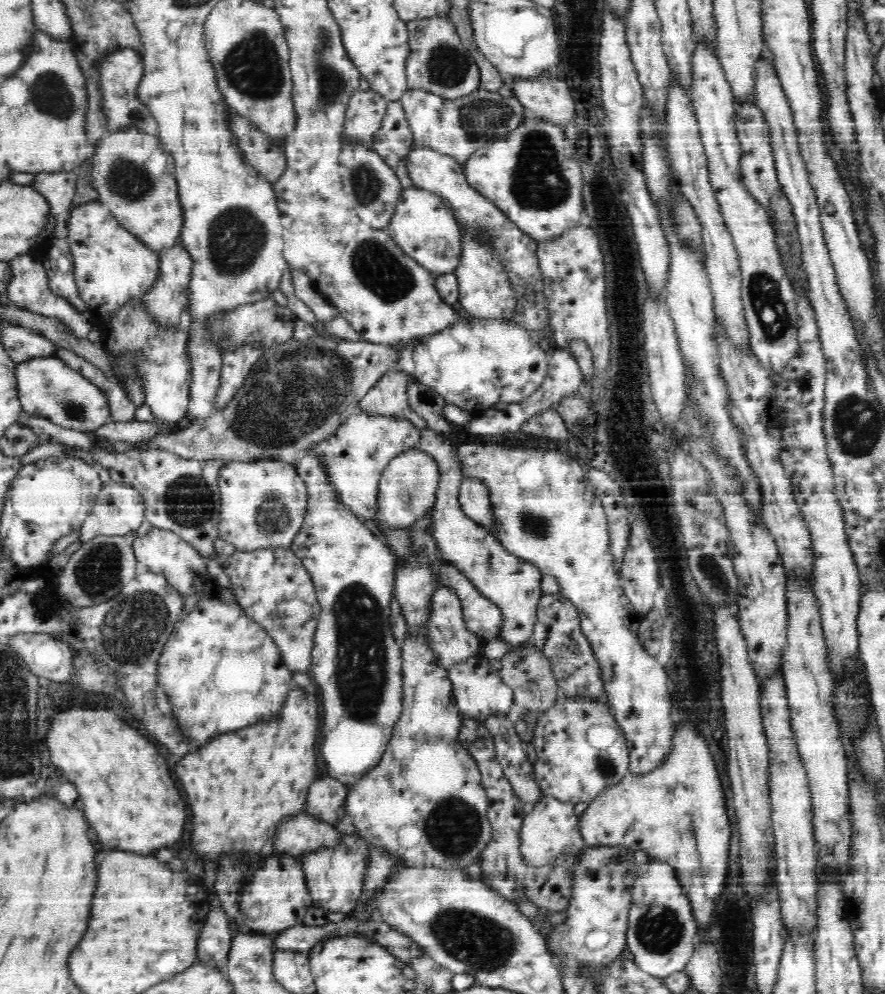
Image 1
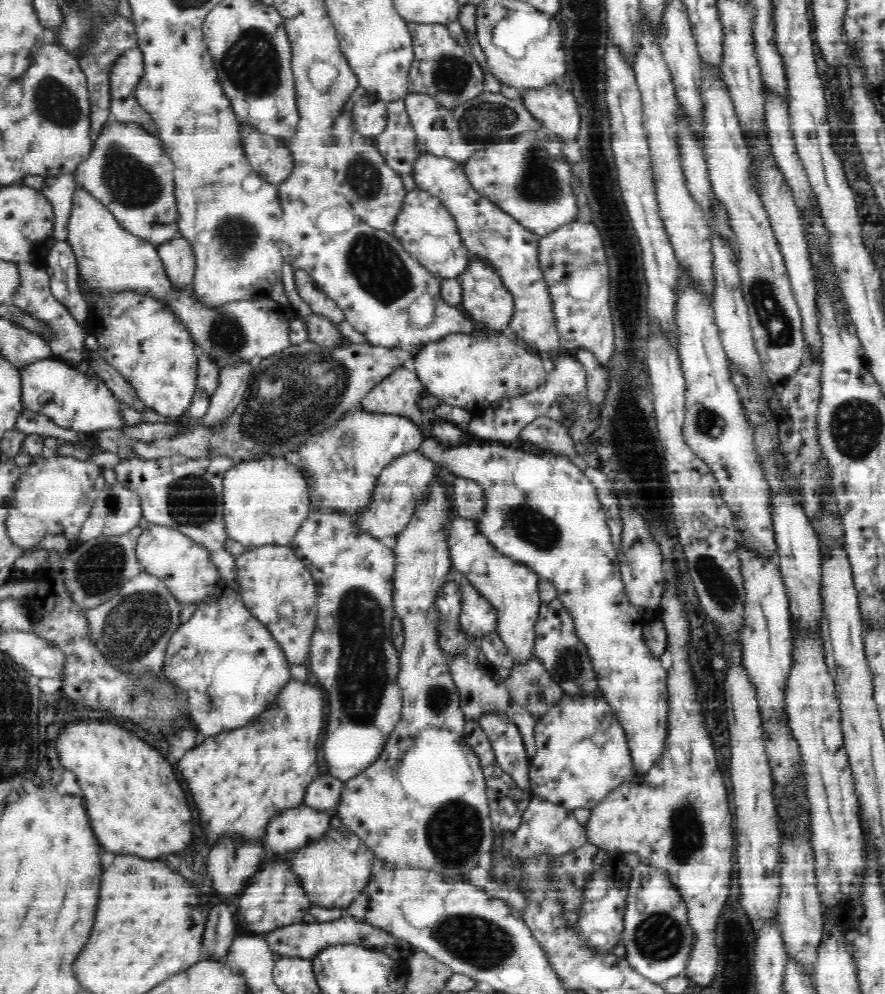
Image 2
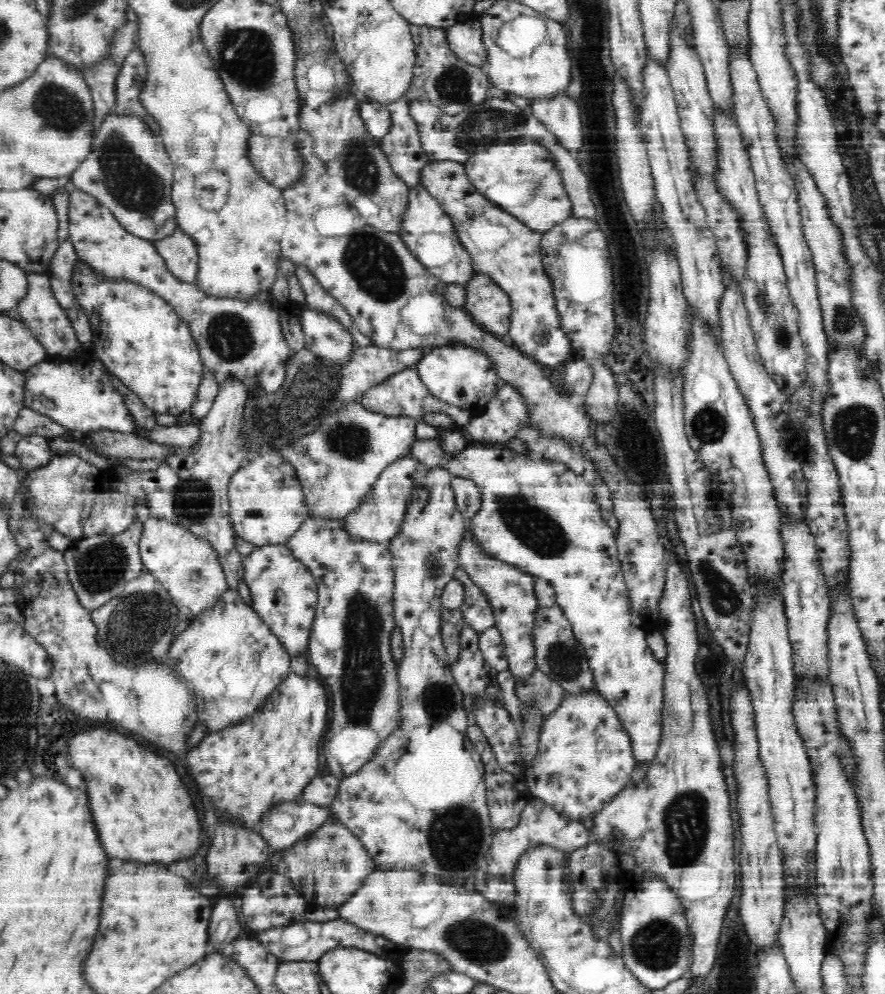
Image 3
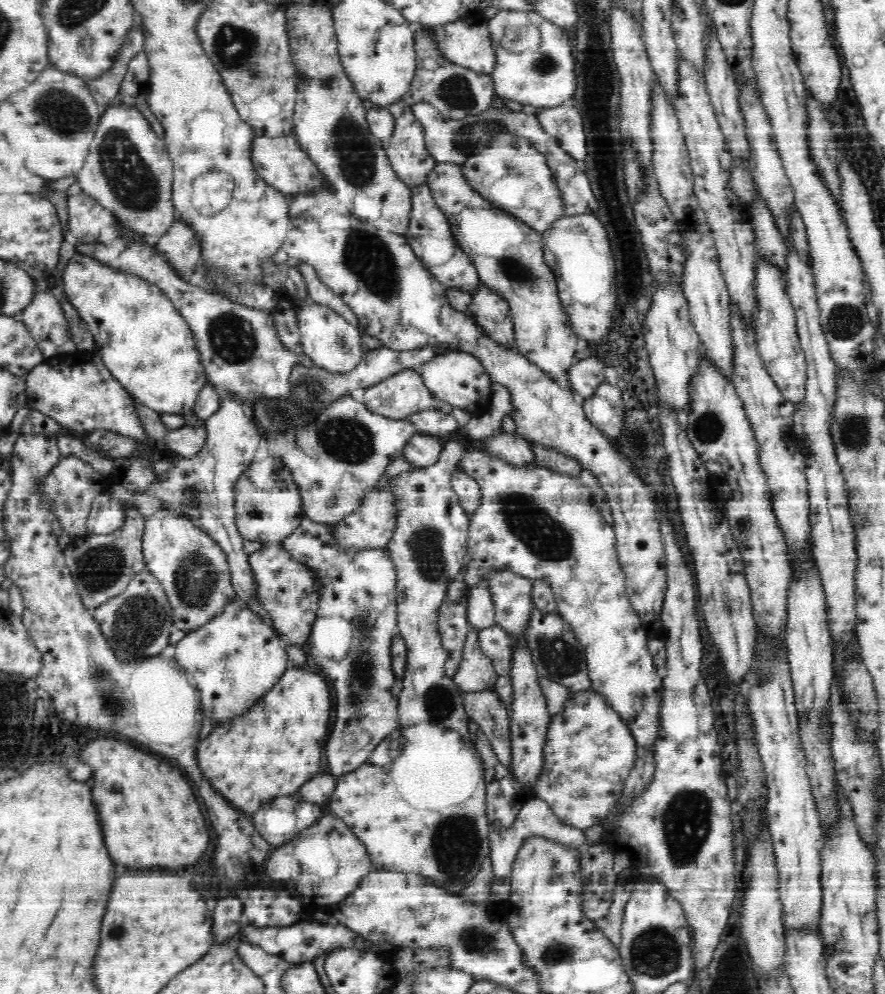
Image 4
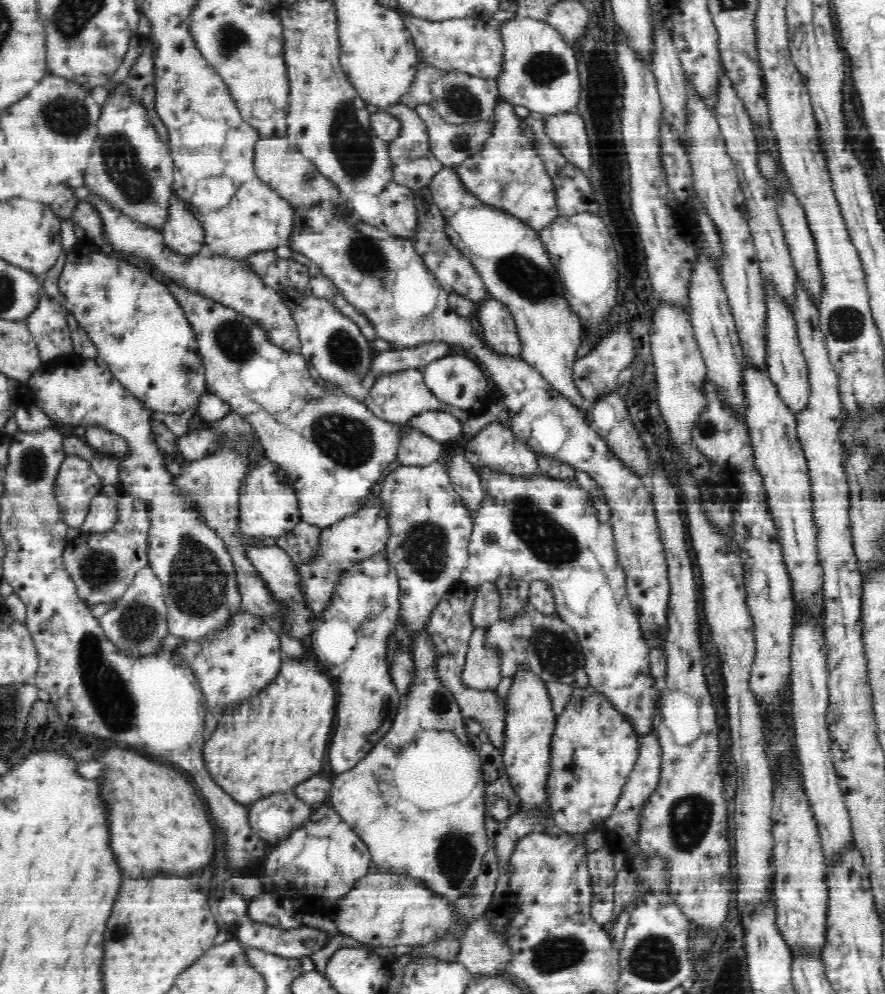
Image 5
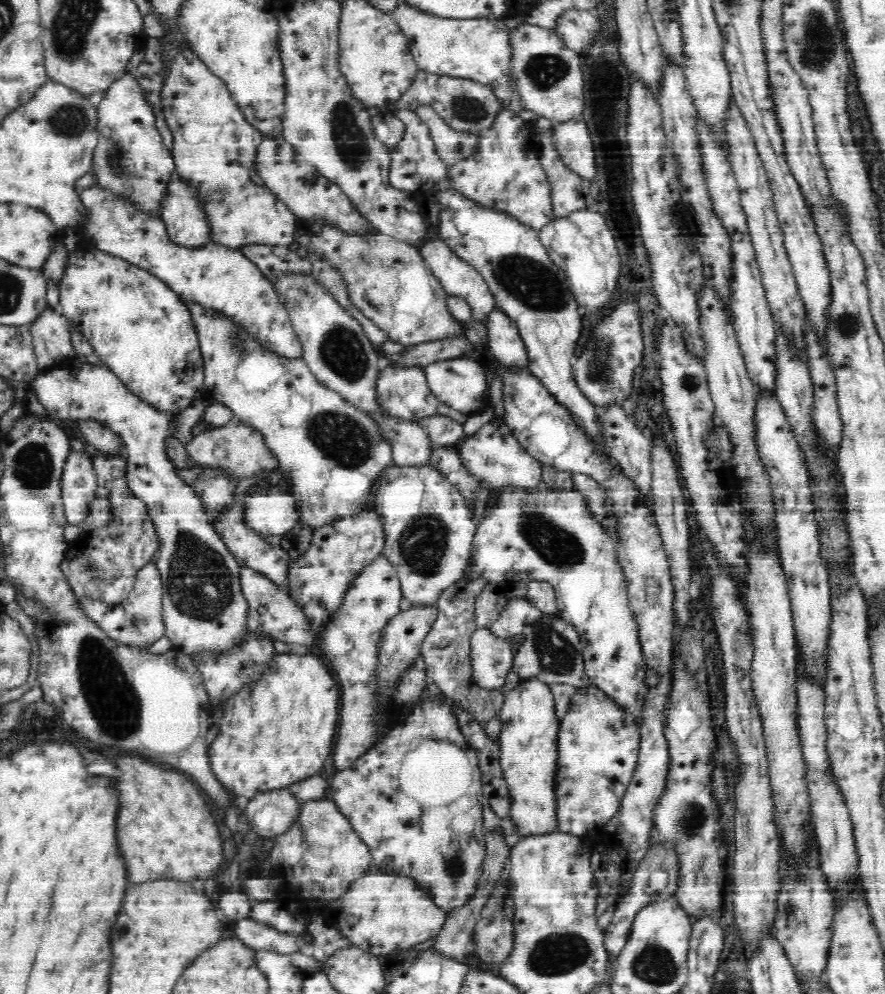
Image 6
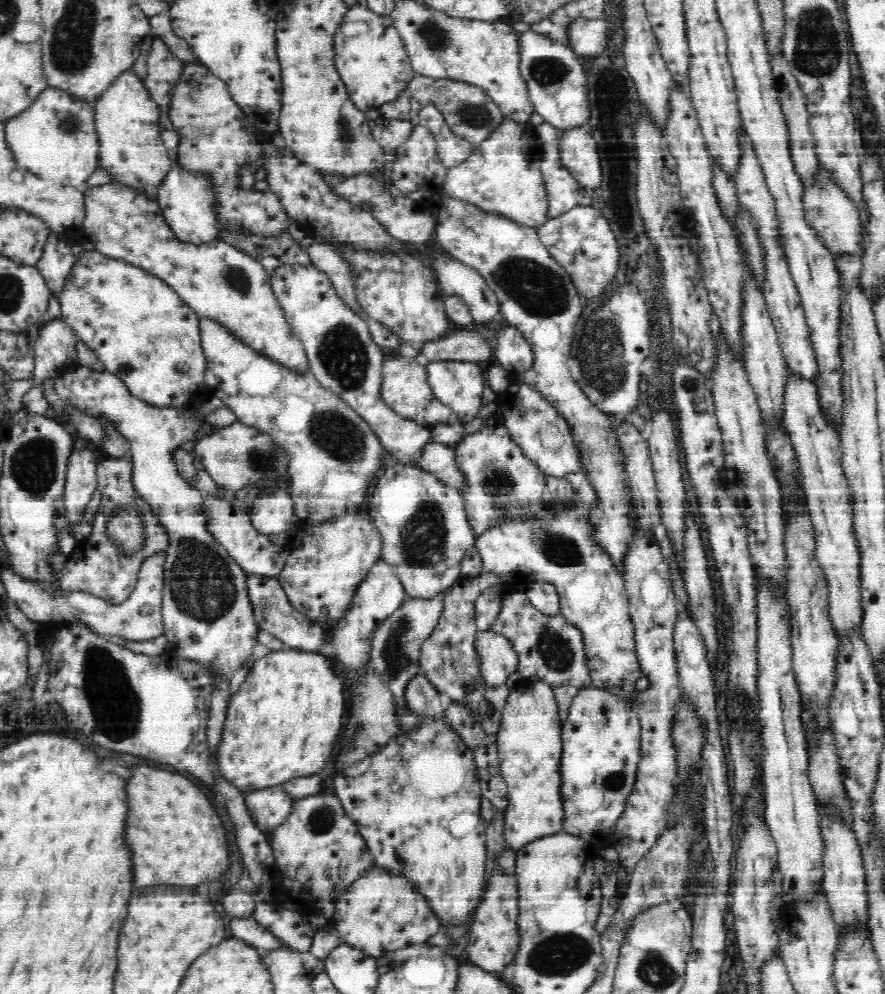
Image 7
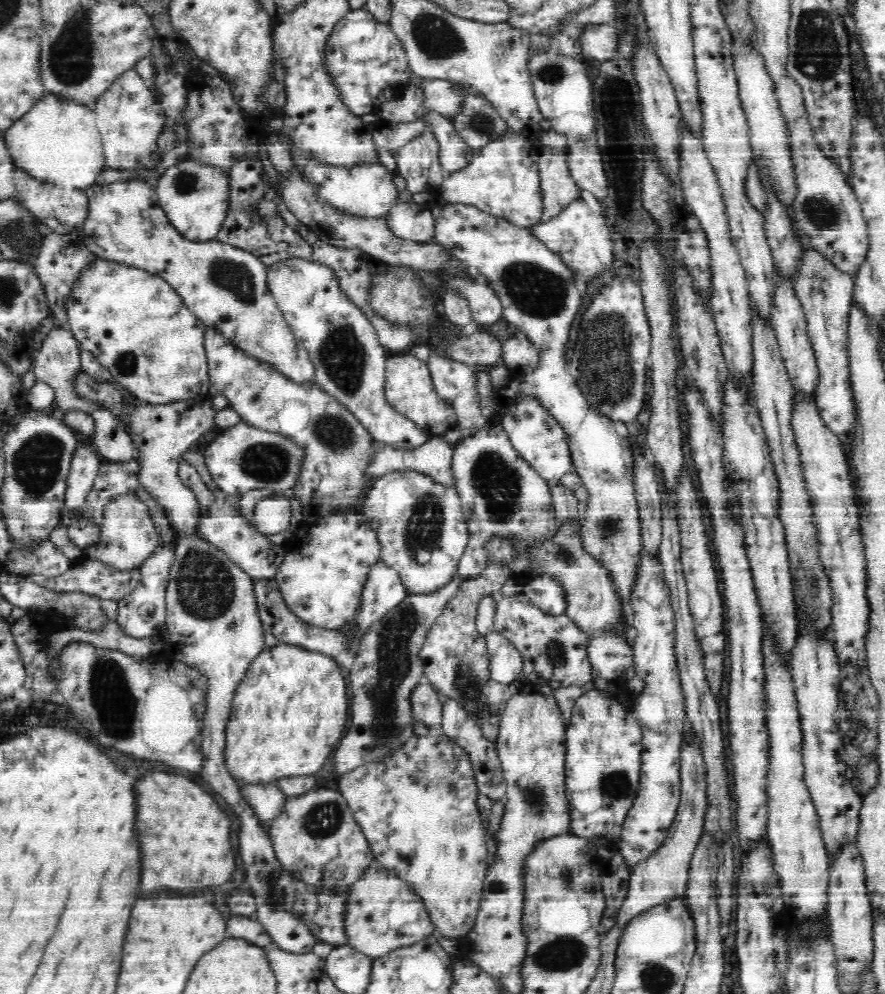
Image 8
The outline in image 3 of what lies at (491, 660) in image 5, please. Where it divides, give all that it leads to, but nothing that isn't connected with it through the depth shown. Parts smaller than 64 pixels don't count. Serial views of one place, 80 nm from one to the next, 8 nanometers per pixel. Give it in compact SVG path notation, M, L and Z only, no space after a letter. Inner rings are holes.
M471 626L464 628L461 658L452 666L451 674L459 690L464 693L466 713L470 721L475 721L472 702L478 696L482 694L489 694L492 697L500 696L497 671L488 665L488 661L480 651L479 632Z

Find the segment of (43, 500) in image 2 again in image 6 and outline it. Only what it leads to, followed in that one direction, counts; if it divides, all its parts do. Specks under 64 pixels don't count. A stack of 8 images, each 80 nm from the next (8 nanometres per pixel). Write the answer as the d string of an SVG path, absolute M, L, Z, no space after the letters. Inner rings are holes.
M84 449L72 450L61 479L67 524L81 526L90 513L98 488L92 455Z

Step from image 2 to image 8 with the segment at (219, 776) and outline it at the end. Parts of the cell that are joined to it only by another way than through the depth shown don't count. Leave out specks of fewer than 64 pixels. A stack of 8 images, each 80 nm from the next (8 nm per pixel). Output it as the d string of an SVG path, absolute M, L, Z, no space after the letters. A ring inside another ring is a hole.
M279 642L256 657L237 686L226 729L224 753L233 778L244 783L268 783L276 782L282 776L314 775L318 772L340 744L348 724L350 698L346 692L348 682L342 672L346 668L347 665L334 657L292 643Z

